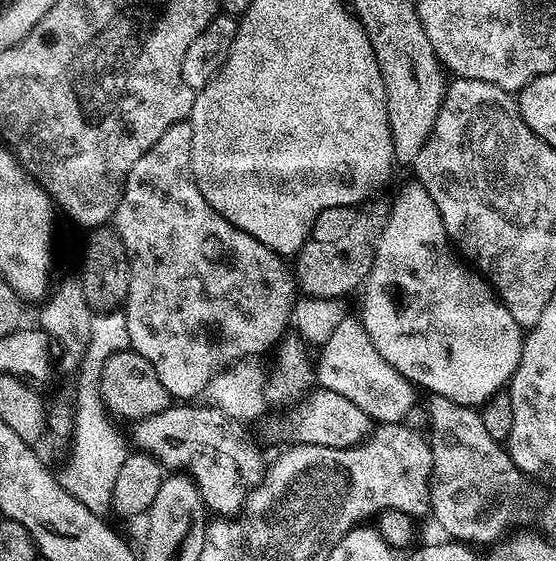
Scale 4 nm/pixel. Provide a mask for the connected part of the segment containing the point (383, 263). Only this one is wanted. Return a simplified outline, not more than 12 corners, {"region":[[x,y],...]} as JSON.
{"region":[[418,180],[361,287],[377,352],[479,408],[524,327]]}

